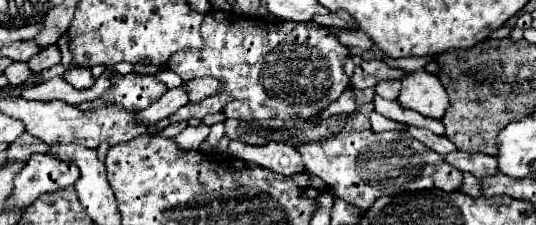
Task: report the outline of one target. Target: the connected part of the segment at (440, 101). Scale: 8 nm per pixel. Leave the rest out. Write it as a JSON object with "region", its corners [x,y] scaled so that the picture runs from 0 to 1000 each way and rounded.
{"region":[[[776,311],[761,320],[761,338],[750,356],[743,453],[754,480],[784,498],[787,516],[821,533],[836,480],[836,418],[810,329],[795,311]]]}

